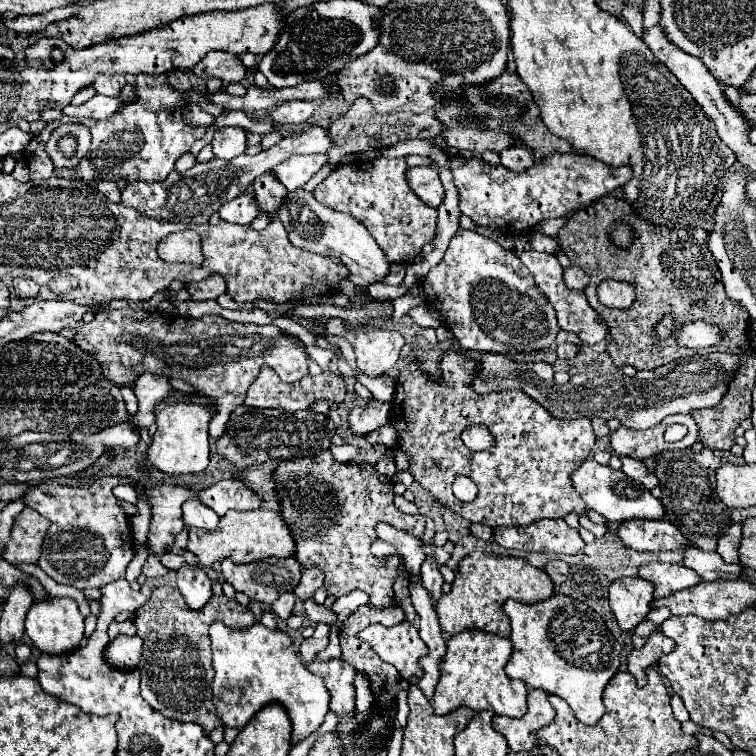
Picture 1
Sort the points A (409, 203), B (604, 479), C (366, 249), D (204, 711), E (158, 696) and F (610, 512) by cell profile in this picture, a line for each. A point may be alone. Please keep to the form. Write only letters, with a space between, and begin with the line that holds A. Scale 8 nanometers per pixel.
A
B F
C
D E

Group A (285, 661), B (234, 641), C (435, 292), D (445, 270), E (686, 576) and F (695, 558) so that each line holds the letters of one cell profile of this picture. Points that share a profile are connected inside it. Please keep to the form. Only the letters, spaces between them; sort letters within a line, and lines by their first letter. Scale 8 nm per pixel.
A B
C D
E
F

